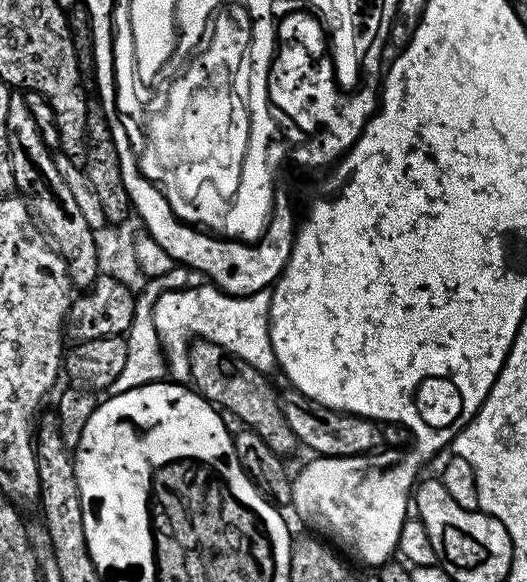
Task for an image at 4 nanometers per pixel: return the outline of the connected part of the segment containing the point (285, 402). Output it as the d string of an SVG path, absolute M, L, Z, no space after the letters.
M291 388L285 390L279 395L283 416L297 441L302 446L308 446L313 453L321 457L352 457L355 454L369 453L379 447L377 445L382 438L371 419L353 414L341 414L328 407L317 406L301 392Z

